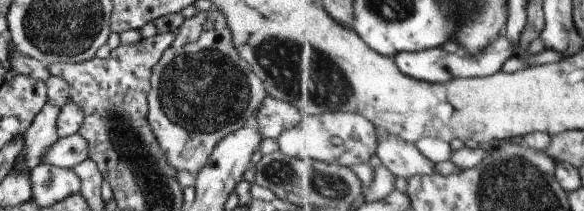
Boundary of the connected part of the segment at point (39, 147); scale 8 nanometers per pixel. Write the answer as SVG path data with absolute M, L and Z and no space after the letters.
M49 102L35 116L28 132L23 136L24 147L22 154L26 155L26 165L30 171L41 164L41 158L47 148L57 143L60 137L57 135L57 118L61 109Z

